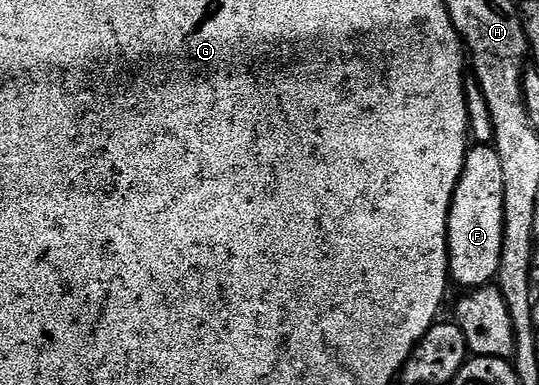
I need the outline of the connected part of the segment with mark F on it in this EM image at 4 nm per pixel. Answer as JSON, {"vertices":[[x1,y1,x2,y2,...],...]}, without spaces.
{"vertices":[[473,145,466,154,460,182,453,192,447,228,447,267,449,277,473,290,489,285,498,274,503,250,504,170,493,145]]}

